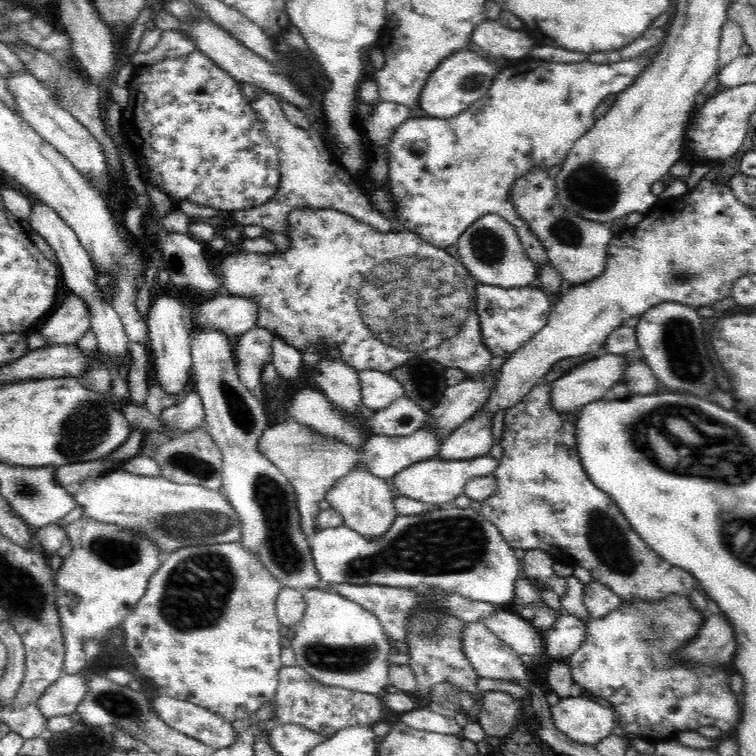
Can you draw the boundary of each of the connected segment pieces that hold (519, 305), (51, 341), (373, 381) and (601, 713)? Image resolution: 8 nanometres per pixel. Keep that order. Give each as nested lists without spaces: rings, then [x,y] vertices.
[[[477,282],[477,313],[483,342],[492,356],[506,360],[522,345],[528,344],[528,340],[532,340],[544,328],[553,305],[548,296],[549,294],[537,283],[522,288],[502,288]]]
[[[72,291],[62,300],[56,308],[45,318],[45,322],[41,325],[40,334],[47,341],[47,346],[66,346],[77,345],[82,336],[91,329],[90,311],[88,311],[88,303],[84,301],[84,297],[74,294]]]
[[[358,371],[363,403],[371,413],[386,408],[404,395],[404,386],[392,375],[380,371]]]
[[[574,695],[551,708],[556,728],[580,744],[596,746],[617,731],[616,713],[603,701]]]

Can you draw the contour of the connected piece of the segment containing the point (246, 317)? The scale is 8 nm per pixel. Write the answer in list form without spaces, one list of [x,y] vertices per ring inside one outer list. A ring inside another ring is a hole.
[[[212,296],[197,308],[195,326],[219,328],[222,334],[237,339],[257,327],[259,306],[243,296]]]

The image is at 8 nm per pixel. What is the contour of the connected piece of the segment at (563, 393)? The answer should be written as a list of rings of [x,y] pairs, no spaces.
[[[606,353],[604,356],[586,362],[580,368],[573,368],[564,376],[550,383],[552,392],[550,392],[550,403],[558,412],[576,411],[594,400],[610,395],[614,384],[620,383],[622,374],[626,372],[626,357],[624,355],[615,355]]]

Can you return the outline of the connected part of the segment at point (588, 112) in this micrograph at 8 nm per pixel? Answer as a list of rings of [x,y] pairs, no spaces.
[[[638,54],[634,58],[605,65],[578,60],[574,63],[560,63],[532,58],[524,57],[520,64],[516,64],[516,61],[508,62],[488,92],[458,116],[447,119],[418,116],[402,122],[386,144],[390,164],[387,184],[396,204],[399,223],[420,236],[423,242],[440,248],[458,244],[460,236],[476,220],[486,214],[498,214],[517,229],[526,254],[538,272],[549,262],[549,256],[528,225],[518,217],[516,207],[510,201],[512,185],[517,178],[536,167],[547,170],[563,164],[572,145],[595,123],[593,112],[598,104],[604,102],[608,94],[617,95],[628,88],[653,58]]]

